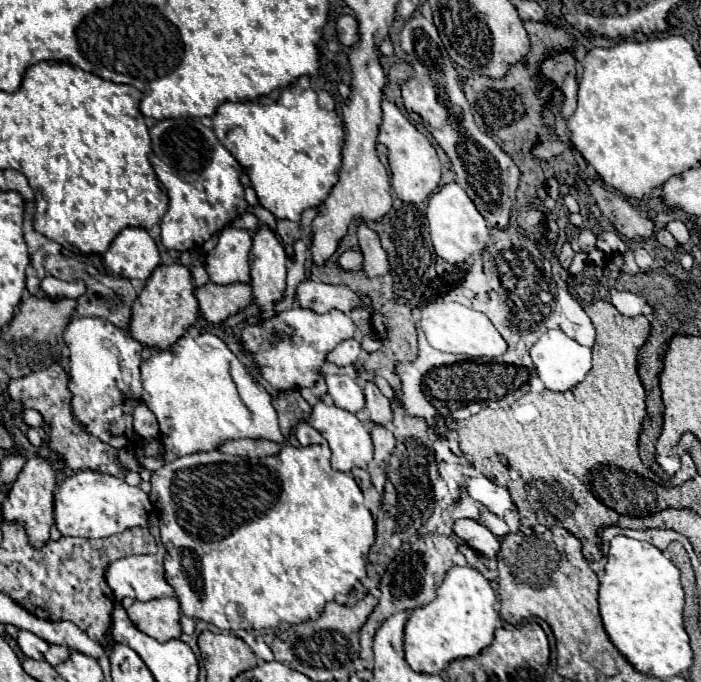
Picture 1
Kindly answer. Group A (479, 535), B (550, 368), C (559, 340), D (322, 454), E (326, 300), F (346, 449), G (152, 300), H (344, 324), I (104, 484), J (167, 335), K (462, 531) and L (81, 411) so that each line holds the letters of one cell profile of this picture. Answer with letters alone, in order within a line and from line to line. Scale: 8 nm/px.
A K
B C
D
E
F
G J
H
I
L

